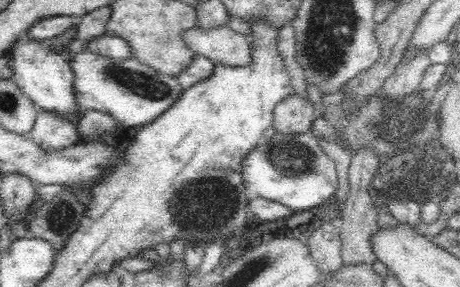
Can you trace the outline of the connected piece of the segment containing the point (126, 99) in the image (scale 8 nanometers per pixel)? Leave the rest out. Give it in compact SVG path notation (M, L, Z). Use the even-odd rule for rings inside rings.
M84 49L74 58L68 58L69 66L74 72L74 99L82 111L98 110L112 115L124 128L129 126L144 126L149 122L155 121L160 114L168 110L172 103L180 98L183 90L177 78L161 74L156 70L141 64L135 57L113 60L100 54L93 54Z

